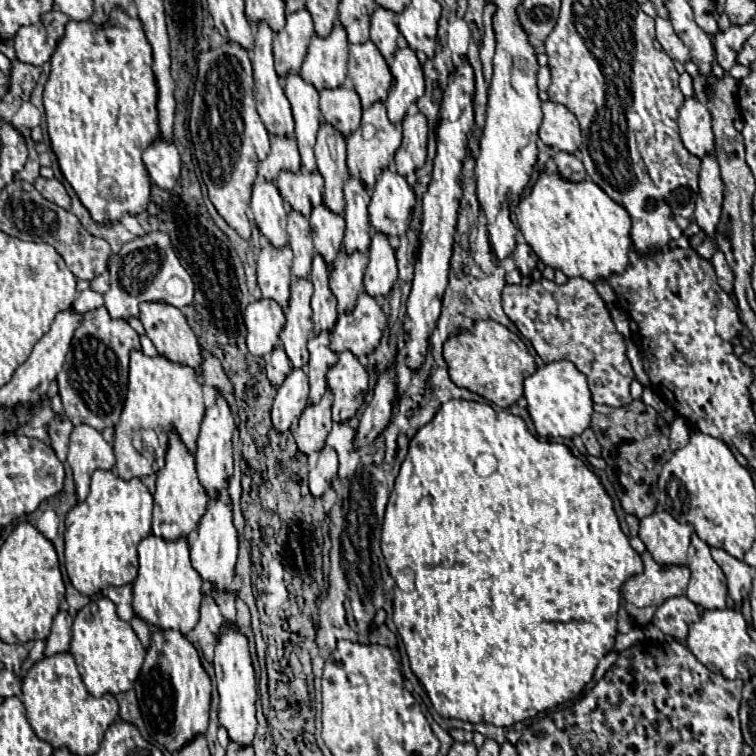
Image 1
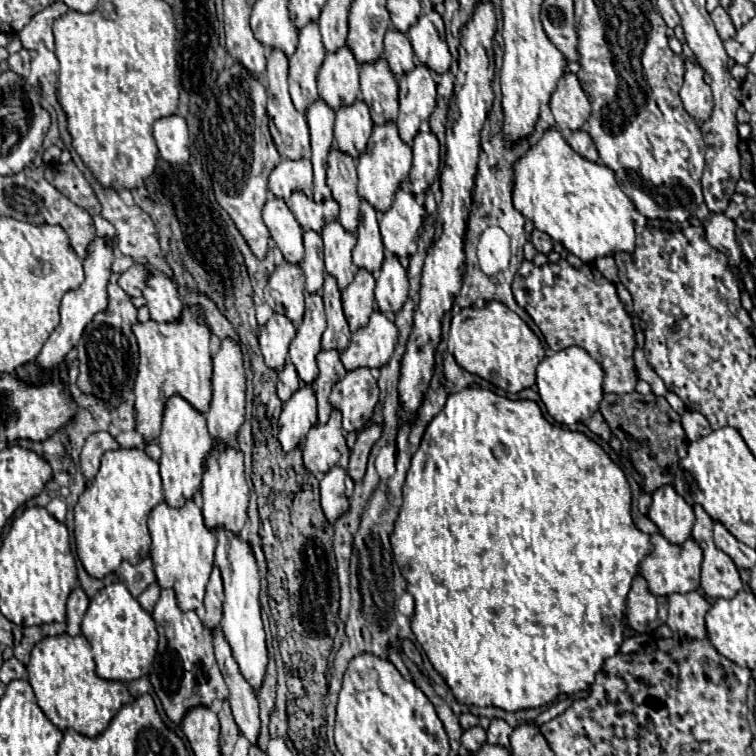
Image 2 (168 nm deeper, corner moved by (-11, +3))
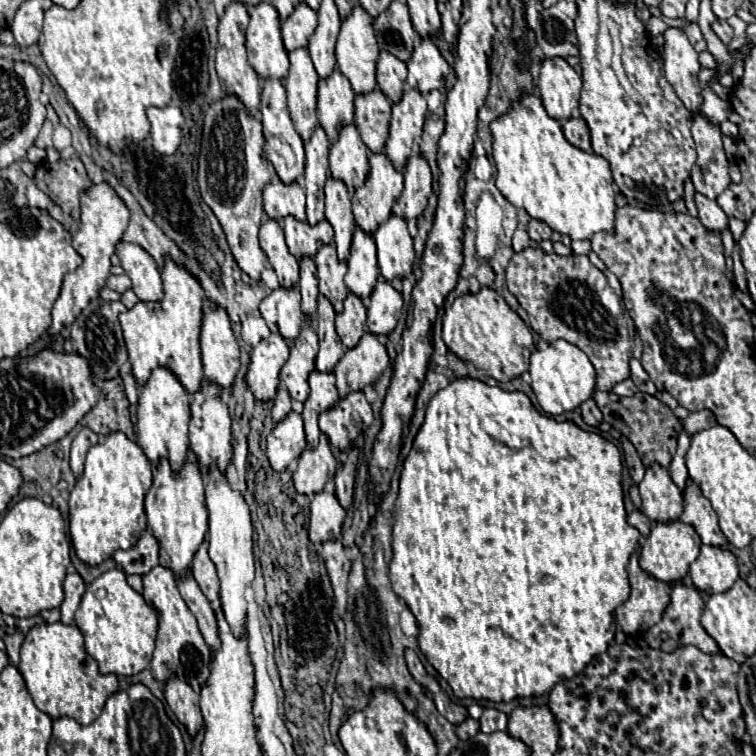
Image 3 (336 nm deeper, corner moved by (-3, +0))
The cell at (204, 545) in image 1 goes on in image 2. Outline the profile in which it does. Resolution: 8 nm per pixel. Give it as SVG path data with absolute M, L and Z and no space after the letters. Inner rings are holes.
M215 448L211 456L207 458L207 470L203 474L203 486L201 486L201 498L203 498L203 518L205 526L209 530L219 530L219 526L227 526L227 530L235 530L235 534L241 534L245 520L247 520L247 504L249 504L249 488L243 476L243 454L239 448Z

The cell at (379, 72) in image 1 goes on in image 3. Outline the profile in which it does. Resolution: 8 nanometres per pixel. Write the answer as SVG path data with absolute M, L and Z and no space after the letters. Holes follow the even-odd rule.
M379 89L355 97L355 125L371 153L383 153L389 135L389 119L391 101Z

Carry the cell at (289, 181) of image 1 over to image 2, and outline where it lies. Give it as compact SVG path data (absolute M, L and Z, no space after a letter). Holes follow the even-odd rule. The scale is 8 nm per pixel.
M295 190L295 194L291 194L289 198L289 208L295 214L297 222L301 224L303 230L317 230L321 232L325 218L323 218L323 208L321 204L313 202L311 198L307 198L301 190Z

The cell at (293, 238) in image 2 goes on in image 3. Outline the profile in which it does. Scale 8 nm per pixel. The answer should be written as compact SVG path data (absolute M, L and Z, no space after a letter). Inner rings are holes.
M267 219L261 229L259 229L259 243L261 249L265 251L273 271L277 273L279 285L285 289L291 289L291 285L297 285L299 281L299 261L289 253L283 229L279 227L277 221Z

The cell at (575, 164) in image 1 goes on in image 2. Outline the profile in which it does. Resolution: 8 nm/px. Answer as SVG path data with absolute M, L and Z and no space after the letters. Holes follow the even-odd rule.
M583 130L573 132L573 134L569 136L567 144L569 144L577 154L581 154L583 158L587 158L587 160L591 160L591 162L599 162L599 154L597 154L595 144L593 144L593 140L591 140L591 136L589 136L587 132L583 132Z

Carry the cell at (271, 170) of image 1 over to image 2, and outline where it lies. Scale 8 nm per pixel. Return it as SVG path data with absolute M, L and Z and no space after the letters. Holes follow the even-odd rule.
M283 158L279 166L275 166L275 170L269 174L269 190L283 200L287 200L293 190L301 190L307 196L313 196L311 160Z

